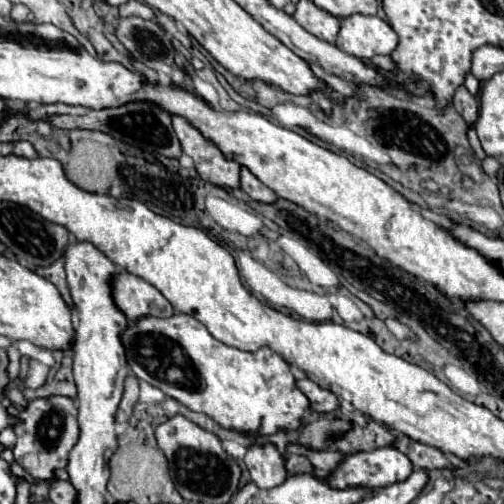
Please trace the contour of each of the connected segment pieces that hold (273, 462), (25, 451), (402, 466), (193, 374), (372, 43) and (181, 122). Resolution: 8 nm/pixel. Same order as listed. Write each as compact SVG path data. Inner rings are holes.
M271 445L249 447L245 455L245 465L251 473L251 481L261 489L277 487L287 479L285 461Z
M57 395L49 399L31 401L25 407L25 411L17 411L15 407L9 407L7 411L17 419L21 419L21 423L13 427L17 435L17 443L13 447L15 461L27 471L27 475L31 475L31 479L45 481L47 485L51 485L57 479L55 469L67 467L67 455L75 445L75 439L79 439L75 401L69 397Z
M381 447L345 455L345 461L325 481L337 489L381 489L391 483L405 481L411 473L413 465L407 455L403 455L397 447Z
M191 315L169 319L143 317L123 333L127 361L133 375L161 389L195 413L205 413L225 429L257 433L267 415L279 417L279 431L295 431L309 409L309 399L299 391L283 357L263 347L247 353L217 341L203 323Z
M349 15L341 19L337 47L357 59L369 61L373 55L389 55L399 43L391 25L379 17Z
M173 115L173 127L181 141L183 153L187 153L195 161L195 169L201 177L205 177L215 187L239 189L239 163L225 159L219 147L203 139L203 135L199 135L199 131L191 127L187 119Z

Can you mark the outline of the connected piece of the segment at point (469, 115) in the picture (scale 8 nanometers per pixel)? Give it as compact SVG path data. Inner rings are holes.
M463 85L455 91L453 107L455 107L455 111L465 119L467 127L473 127L473 125L475 125L477 115L479 115L479 105L477 105L477 99L475 99Z

